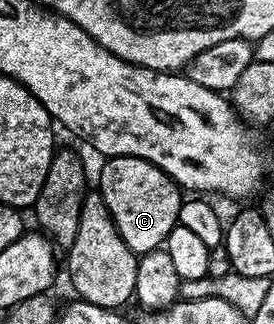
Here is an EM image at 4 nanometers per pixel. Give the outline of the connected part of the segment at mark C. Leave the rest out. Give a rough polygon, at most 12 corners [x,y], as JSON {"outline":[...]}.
{"outline":[[109,158],[98,192],[127,248],[161,249],[181,187],[141,158]]}

